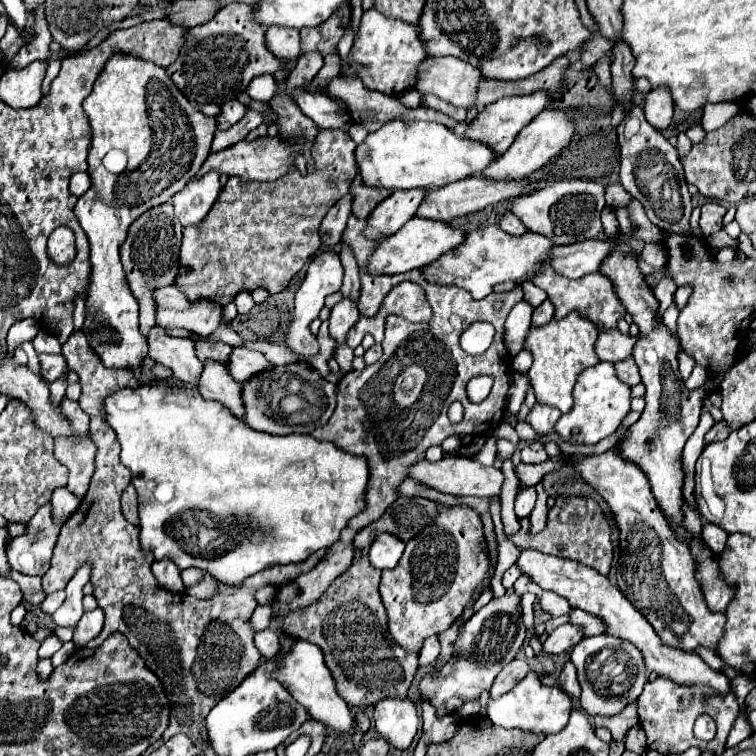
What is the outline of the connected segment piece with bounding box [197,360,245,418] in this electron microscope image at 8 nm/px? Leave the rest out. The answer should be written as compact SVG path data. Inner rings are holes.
M205 362L197 384L199 392L207 400L217 400L229 408L237 418L243 418L245 408L241 402L241 384L235 382L221 362Z

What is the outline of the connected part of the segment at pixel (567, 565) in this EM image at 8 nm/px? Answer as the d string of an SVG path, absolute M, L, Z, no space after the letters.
M523 550L515 564L519 566L521 574L531 578L531 582L539 584L543 590L551 590L551 592L567 598L573 608L581 608L581 610L587 610L587 612L599 616L609 626L609 634L623 638L623 640L629 640L633 646L637 646L643 652L643 658L647 662L649 672L655 672L657 676L663 676L663 678L669 678L679 686L707 684L719 696L723 696L731 690L729 678L723 672L713 670L703 658L699 658L699 654L683 654L683 650L665 646L657 638L657 634L649 626L649 622L645 622L645 616L625 598L625 594L615 584L611 584L607 580L607 576L597 574L597 570L589 570L587 566L581 566L579 562L565 560L565 558L551 556L551 554L543 554L539 550Z

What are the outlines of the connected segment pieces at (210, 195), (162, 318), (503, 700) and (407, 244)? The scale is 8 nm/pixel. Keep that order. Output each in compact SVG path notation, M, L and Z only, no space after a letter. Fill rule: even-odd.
M211 170L205 176L197 178L193 176L183 190L173 194L171 204L175 208L175 216L179 218L181 226L199 224L215 204L217 196L221 192L219 172Z
M165 286L155 294L157 324L173 330L185 328L191 332L215 332L219 326L231 326L223 320L223 308L211 300L187 300L177 286Z
M531 670L529 674L511 692L501 696L499 700L491 700L487 708L487 716L495 726L501 726L507 730L519 728L523 732L533 732L533 734L543 734L543 736L557 734L568 723L571 708L573 708L571 698L559 686L543 686L539 682L539 676L541 676L539 672Z
M415 216L409 222L405 222L397 234L385 238L385 242L375 250L375 254L369 260L369 272L371 274L399 274L399 272L407 272L413 268L423 268L435 262L441 254L447 254L459 248L465 242L465 238L467 234L453 224Z

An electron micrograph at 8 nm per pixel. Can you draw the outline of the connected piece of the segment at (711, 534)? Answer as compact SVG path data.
M705 524L703 530L701 530L701 536L703 536L703 542L715 552L715 554L721 554L725 550L725 544L727 544L727 532L721 530L721 526L717 524Z

